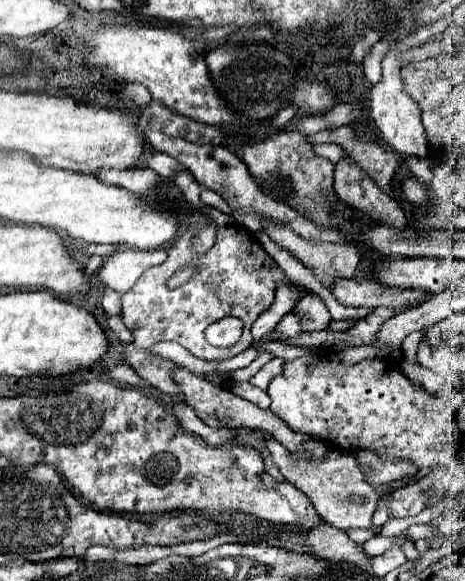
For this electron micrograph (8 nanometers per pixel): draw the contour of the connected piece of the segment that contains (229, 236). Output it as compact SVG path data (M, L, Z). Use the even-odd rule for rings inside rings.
M238 226L218 228L218 240L204 256L190 254L190 234L196 232L198 230L188 228L180 238L176 238L176 242L168 250L168 260L160 266L146 270L136 286L130 292L122 294L124 324L134 334L134 344L138 348L150 348L156 342L174 340L198 358L226 360L244 352L254 342L250 334L252 324L262 312L272 306L278 284L290 284L290 280L248 230ZM186 262L196 264L200 272L196 272L196 276L192 276L188 284L170 290L170 276L174 276L174 272L178 272ZM226 314L236 316L244 322L244 334L236 346L224 350L208 344L204 338L204 330L216 320L226 318Z

